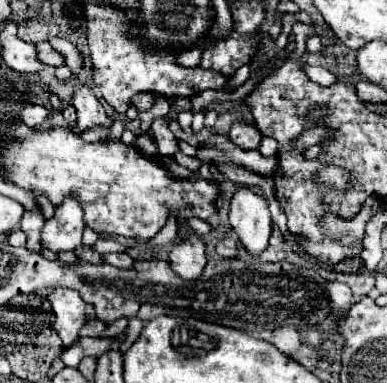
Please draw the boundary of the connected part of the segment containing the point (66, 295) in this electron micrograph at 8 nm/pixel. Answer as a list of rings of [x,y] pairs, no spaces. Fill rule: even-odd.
[[[55,288],[47,294],[55,314],[55,330],[63,340],[63,346],[69,348],[77,338],[79,330],[85,326],[85,302],[71,288]]]

